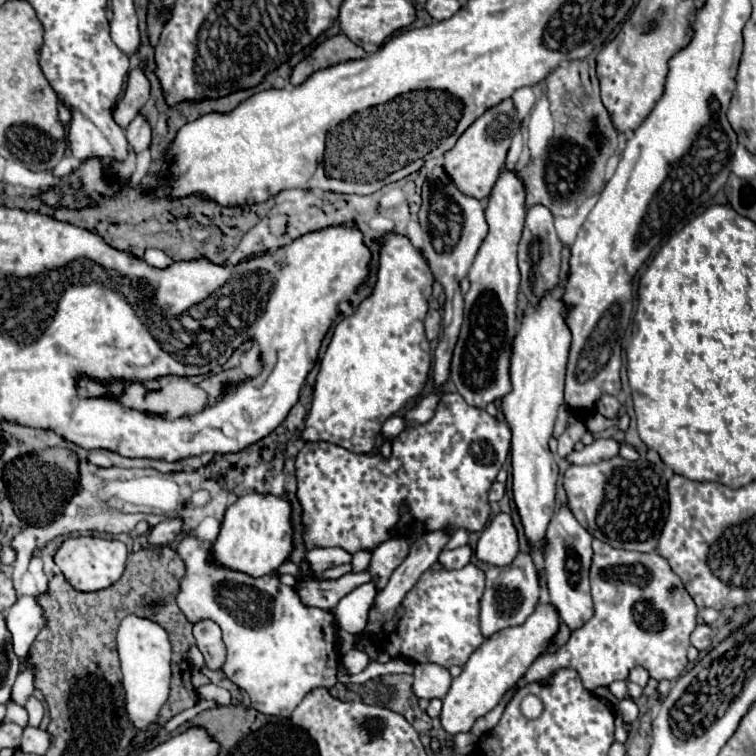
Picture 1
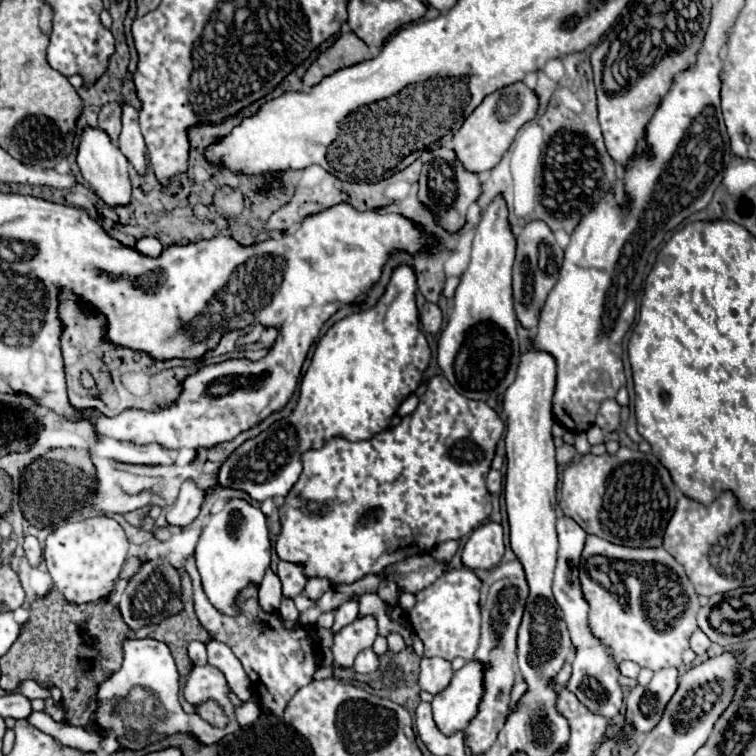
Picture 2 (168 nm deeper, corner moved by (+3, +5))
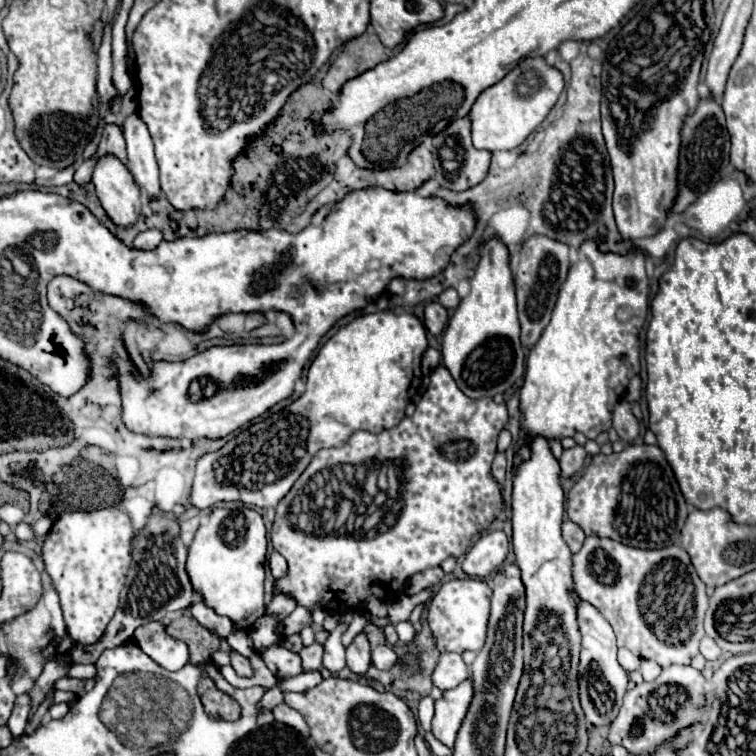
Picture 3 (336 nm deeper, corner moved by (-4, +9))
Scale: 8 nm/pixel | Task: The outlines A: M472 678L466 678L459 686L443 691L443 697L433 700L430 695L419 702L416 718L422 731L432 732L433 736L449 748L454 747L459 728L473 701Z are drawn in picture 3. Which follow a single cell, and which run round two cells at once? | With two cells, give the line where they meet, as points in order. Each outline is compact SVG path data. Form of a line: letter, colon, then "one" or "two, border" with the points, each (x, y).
A: two, border (434, 701), (431, 721), (432, 731)

